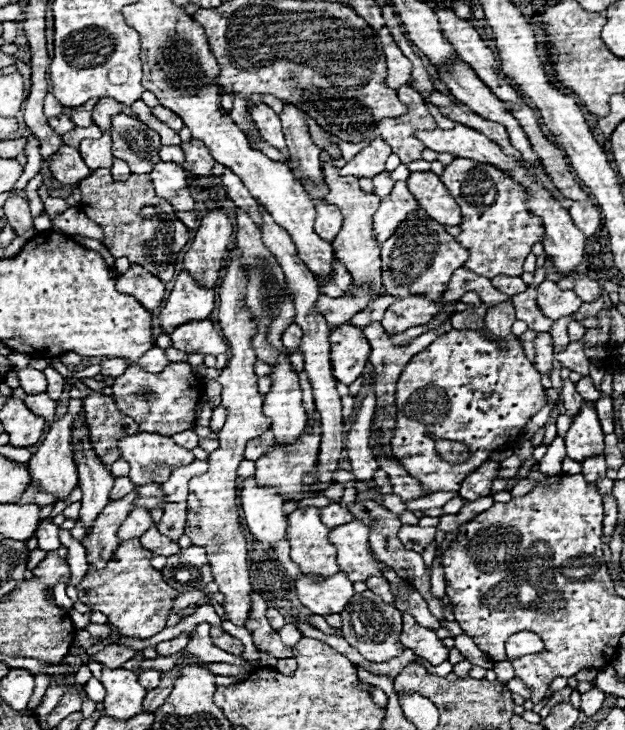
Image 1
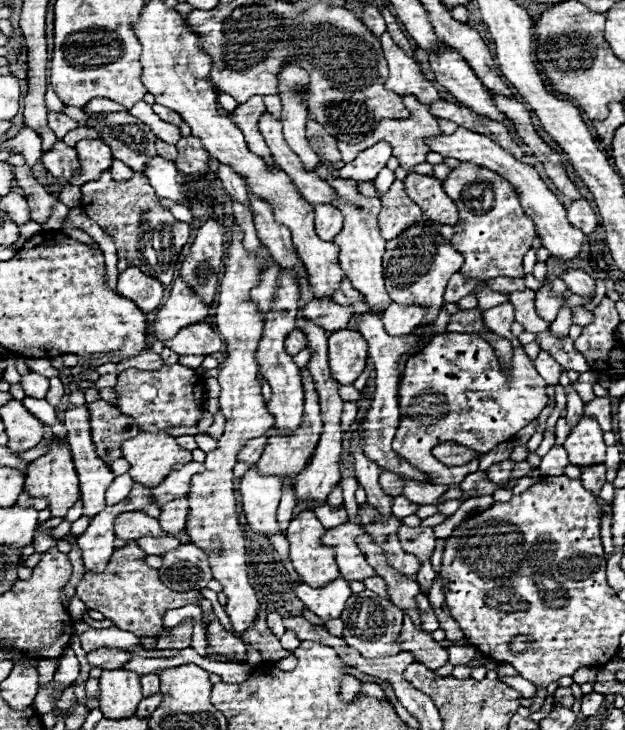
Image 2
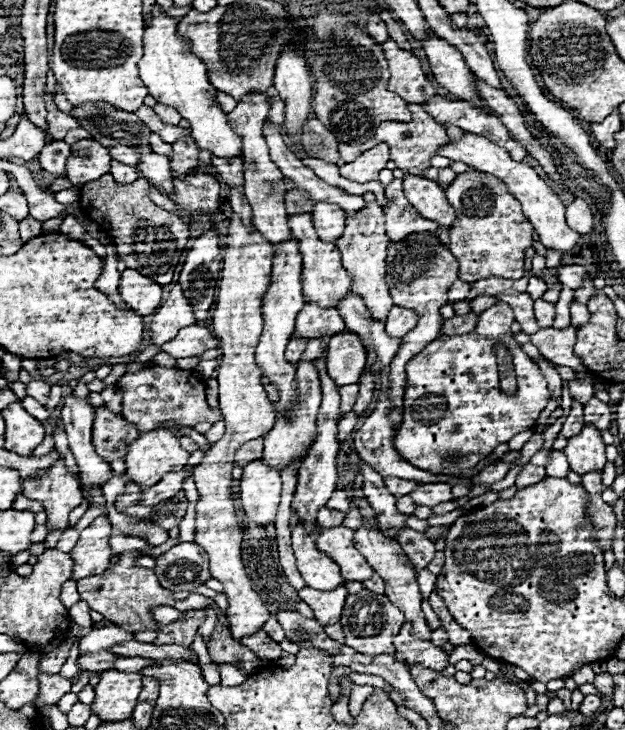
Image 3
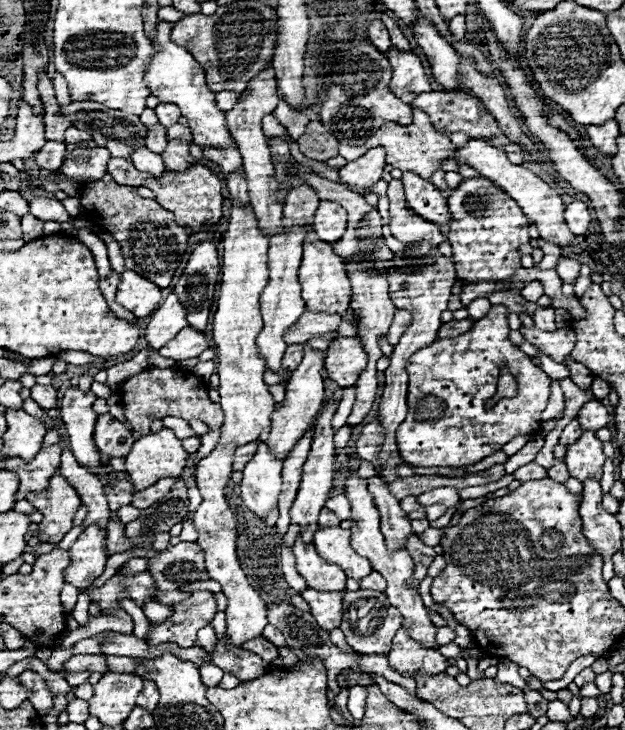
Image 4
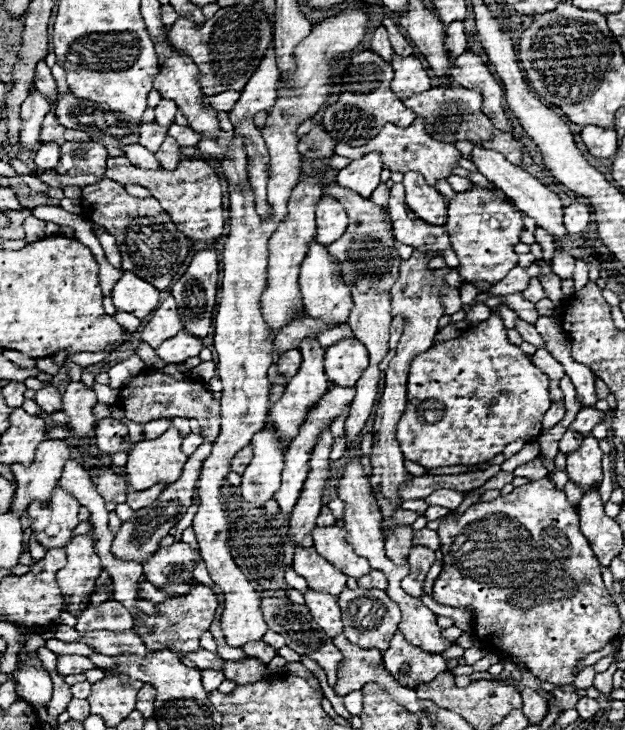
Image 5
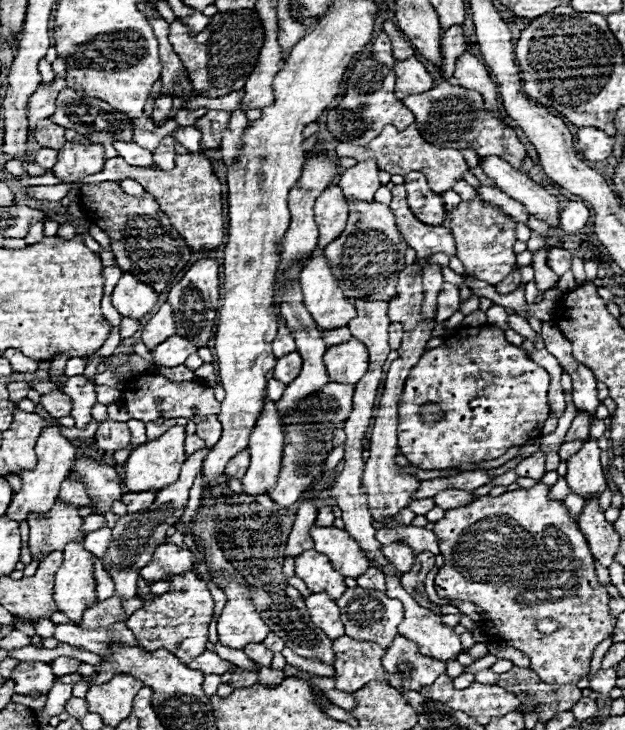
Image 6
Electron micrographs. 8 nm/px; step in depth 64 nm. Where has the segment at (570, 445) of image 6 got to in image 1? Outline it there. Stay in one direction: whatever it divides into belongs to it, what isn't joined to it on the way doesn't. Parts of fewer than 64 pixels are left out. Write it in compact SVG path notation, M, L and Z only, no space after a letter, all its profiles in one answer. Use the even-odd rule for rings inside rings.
M568 378L562 380L562 404L570 416L576 416L580 412L580 402L582 402L582 396L576 392L574 386L576 384L570 382Z

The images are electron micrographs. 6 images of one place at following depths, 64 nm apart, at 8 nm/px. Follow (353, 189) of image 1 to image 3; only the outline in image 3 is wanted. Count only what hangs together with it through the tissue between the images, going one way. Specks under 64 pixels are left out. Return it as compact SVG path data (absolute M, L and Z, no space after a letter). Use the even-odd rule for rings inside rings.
M368 202L362 212L356 212L354 216L346 214L346 230L336 240L340 252L342 252L342 266L348 270L348 276L352 278L352 292L360 294L364 298L364 304L368 306L372 318L386 320L392 304L392 298L388 294L386 286L386 246L388 238L384 234L384 214L378 202Z

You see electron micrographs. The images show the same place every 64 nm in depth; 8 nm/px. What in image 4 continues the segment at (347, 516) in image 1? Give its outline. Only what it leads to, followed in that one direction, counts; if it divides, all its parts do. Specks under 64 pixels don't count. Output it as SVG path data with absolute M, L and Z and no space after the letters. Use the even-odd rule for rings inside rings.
M322 508L322 512L320 512L320 520L318 520L318 526L320 528L339 526L340 518L332 512L332 510L328 510L328 508Z

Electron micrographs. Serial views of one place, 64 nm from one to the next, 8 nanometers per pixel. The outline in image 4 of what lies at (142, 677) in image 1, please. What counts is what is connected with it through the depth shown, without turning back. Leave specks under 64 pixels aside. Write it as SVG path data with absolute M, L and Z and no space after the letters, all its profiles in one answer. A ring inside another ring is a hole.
M144 680L144 688L140 692L140 696L137 697L136 705L146 710L150 713L154 711L156 704L159 701L159 692L154 688L154 682L150 680Z

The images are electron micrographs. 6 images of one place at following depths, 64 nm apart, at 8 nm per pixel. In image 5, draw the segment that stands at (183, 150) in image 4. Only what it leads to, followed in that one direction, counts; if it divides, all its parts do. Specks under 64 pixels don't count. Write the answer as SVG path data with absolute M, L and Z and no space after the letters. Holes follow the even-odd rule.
M166 138L162 148L156 152L156 158L162 162L164 170L176 170L180 164L180 158L182 158L180 144L174 138Z

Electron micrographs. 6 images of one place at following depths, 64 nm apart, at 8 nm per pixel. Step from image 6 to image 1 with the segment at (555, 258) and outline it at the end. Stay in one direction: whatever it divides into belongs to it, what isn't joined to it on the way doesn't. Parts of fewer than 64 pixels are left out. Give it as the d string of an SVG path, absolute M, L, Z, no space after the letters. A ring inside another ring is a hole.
M578 274L574 292L578 292L578 296L582 298L582 302L594 302L600 296L600 284L596 280L586 278L584 274Z

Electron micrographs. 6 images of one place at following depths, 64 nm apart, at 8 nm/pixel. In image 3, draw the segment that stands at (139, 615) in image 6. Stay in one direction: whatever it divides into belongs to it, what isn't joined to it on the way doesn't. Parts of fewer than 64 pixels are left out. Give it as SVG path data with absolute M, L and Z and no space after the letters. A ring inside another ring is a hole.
M188 610L178 622L174 622L170 626L160 626L158 638L154 644L158 644L158 646L162 646L162 644L190 646L194 640L194 634L202 622L204 622L204 610Z

